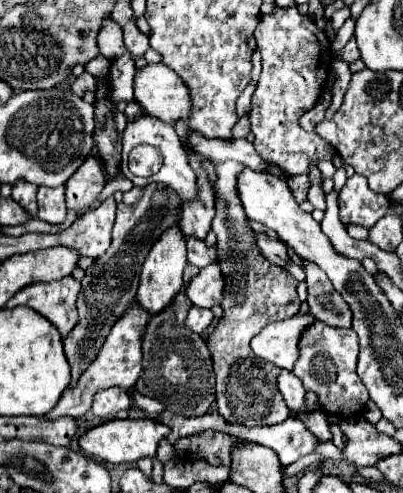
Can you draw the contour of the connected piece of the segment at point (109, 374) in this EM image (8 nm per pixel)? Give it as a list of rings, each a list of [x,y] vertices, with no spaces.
[[[136,301],[132,303],[132,307],[128,307],[128,313],[124,313],[124,317],[120,319],[120,323],[116,323],[116,327],[112,327],[100,355],[96,357],[96,361],[92,363],[92,367],[88,367],[88,371],[84,371],[78,379],[78,383],[72,389],[66,389],[64,395],[60,397],[58,405],[46,415],[48,419],[60,419],[64,415],[78,419],[82,417],[92,403],[92,397],[108,387],[120,387],[120,389],[130,389],[136,385],[140,371],[142,371],[142,351],[140,351],[140,331],[144,331],[144,323],[148,323],[150,315],[148,311],[144,311]]]

